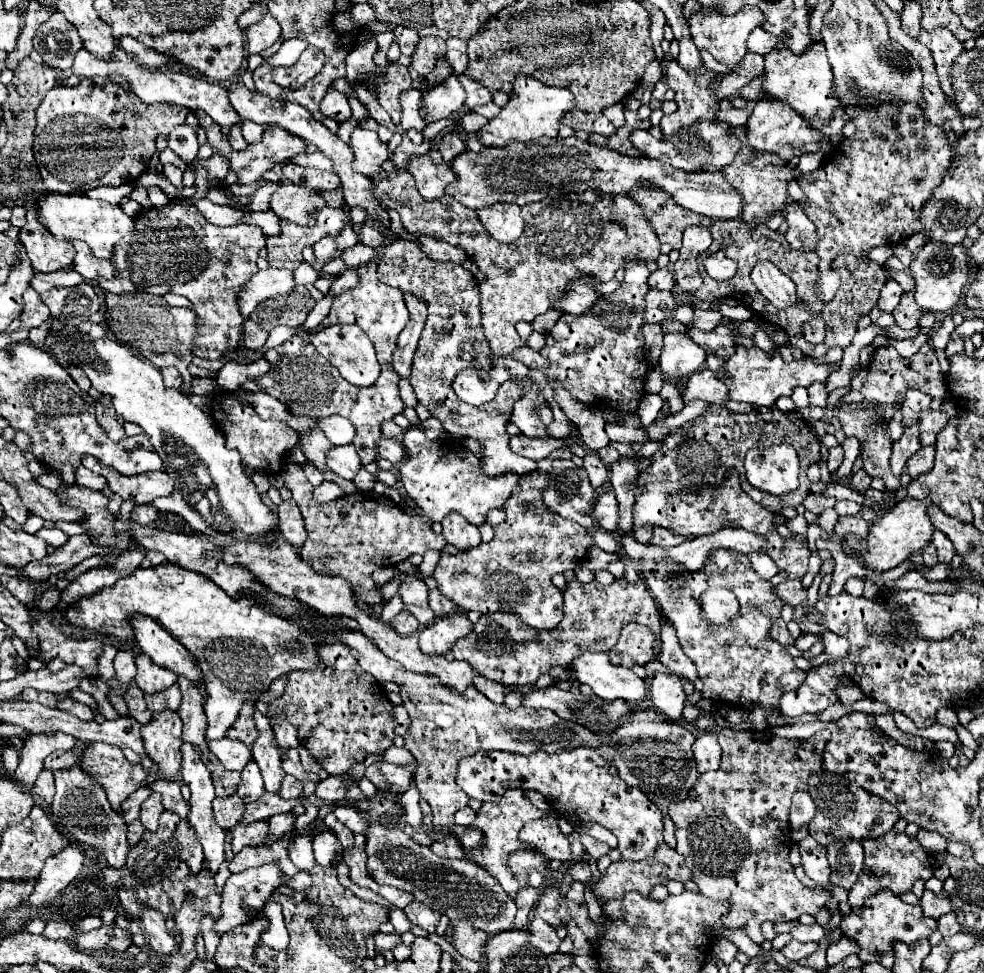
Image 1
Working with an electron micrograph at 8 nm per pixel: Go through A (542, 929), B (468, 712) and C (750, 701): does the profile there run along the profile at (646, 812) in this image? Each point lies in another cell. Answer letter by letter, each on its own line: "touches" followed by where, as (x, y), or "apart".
A: apart
B: touches (509, 752)
C: apart

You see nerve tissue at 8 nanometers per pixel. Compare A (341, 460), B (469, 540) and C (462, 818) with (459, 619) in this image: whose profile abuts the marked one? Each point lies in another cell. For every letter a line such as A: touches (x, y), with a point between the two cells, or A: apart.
A: apart
B: apart
C: apart

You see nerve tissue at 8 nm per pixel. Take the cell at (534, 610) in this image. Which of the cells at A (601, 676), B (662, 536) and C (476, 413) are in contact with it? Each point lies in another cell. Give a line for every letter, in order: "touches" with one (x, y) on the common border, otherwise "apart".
A: apart
B: apart
C: touches (528, 473)

